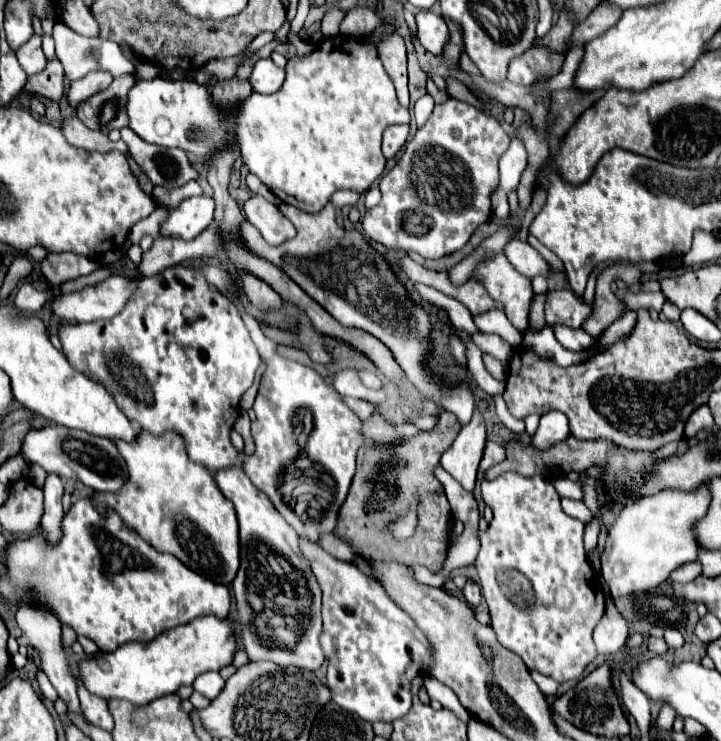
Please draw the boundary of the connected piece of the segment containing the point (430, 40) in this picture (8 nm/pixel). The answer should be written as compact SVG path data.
M421 10L415 16L417 20L417 38L419 42L435 56L445 54L445 46L449 42L449 28L445 20L429 10Z

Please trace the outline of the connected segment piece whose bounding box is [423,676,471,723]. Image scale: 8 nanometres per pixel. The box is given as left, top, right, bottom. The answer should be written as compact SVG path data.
M425 676L425 684L423 686L427 688L427 694L429 694L431 700L439 700L443 704L443 708L451 710L461 722L467 723L471 719L471 714L461 706L461 702L457 700L455 692L451 692L451 688L447 688L445 684L441 684L439 680L429 678L429 676Z

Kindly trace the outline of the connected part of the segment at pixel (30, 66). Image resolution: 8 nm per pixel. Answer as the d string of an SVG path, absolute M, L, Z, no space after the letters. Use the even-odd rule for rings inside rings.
M33 34L31 40L27 44L23 44L23 48L17 50L17 58L19 58L21 68L27 72L27 76L43 72L43 68L47 66L47 60L41 50L41 36Z

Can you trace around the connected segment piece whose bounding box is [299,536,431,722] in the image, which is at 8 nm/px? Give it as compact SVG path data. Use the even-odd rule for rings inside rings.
M299 536L299 548L323 590L323 632L319 640L329 662L327 688L331 690L331 700L367 722L393 722L403 718L412 705L412 693L409 692L411 680L421 674L421 664L423 668L431 664L431 648L427 638L411 620L411 616L407 616L407 612L403 612L387 596L383 586L363 574L355 564L333 558L319 546L319 542L311 542L307 536Z

